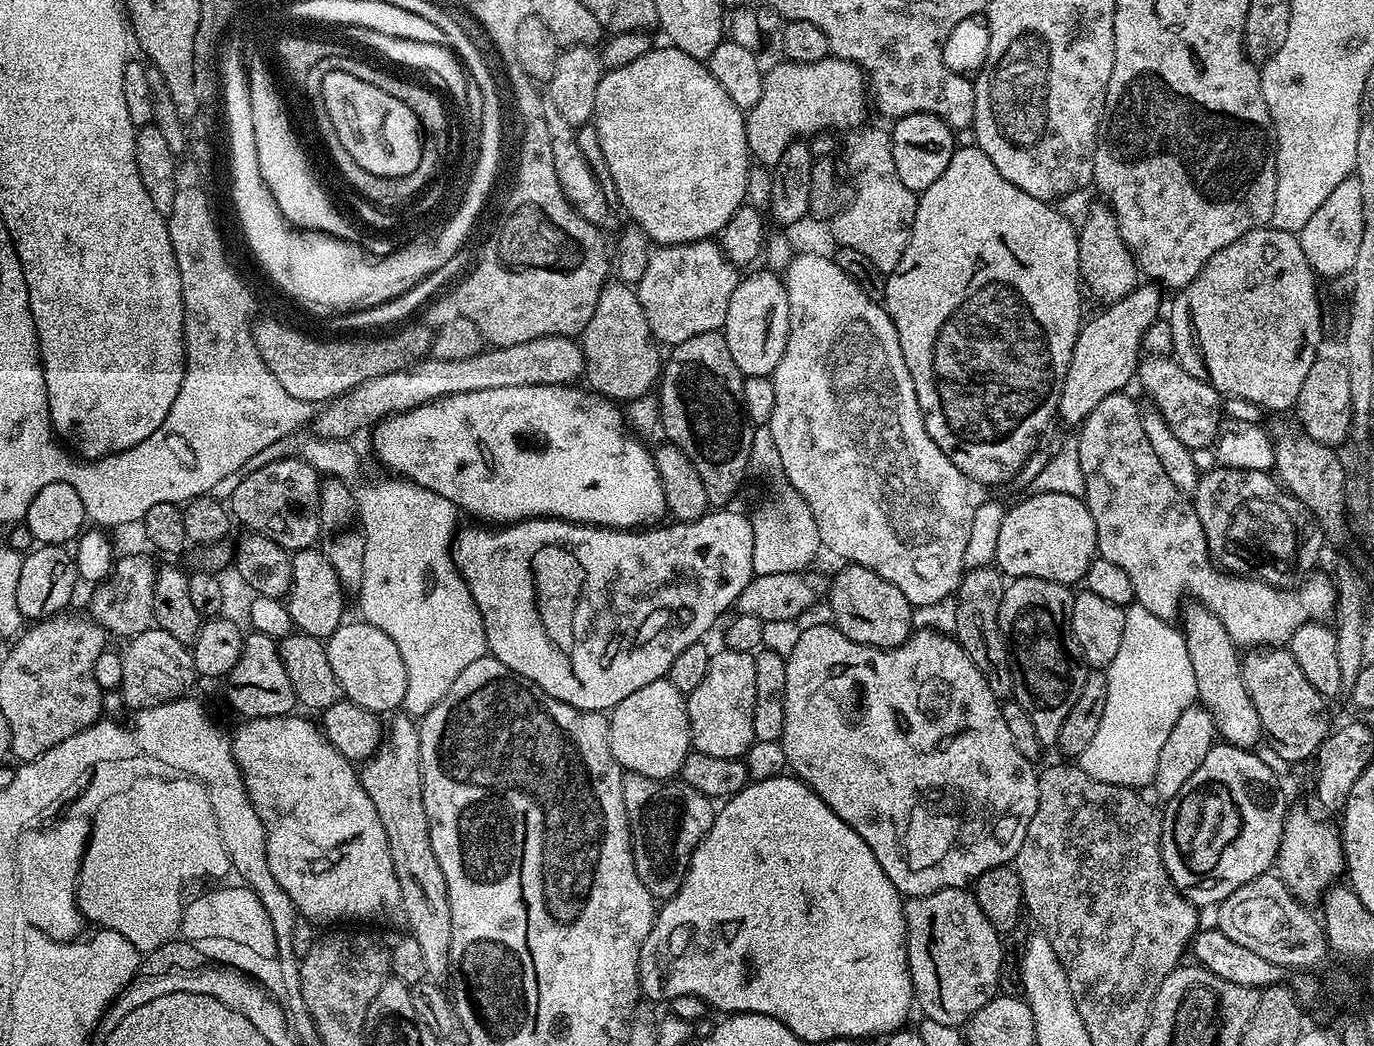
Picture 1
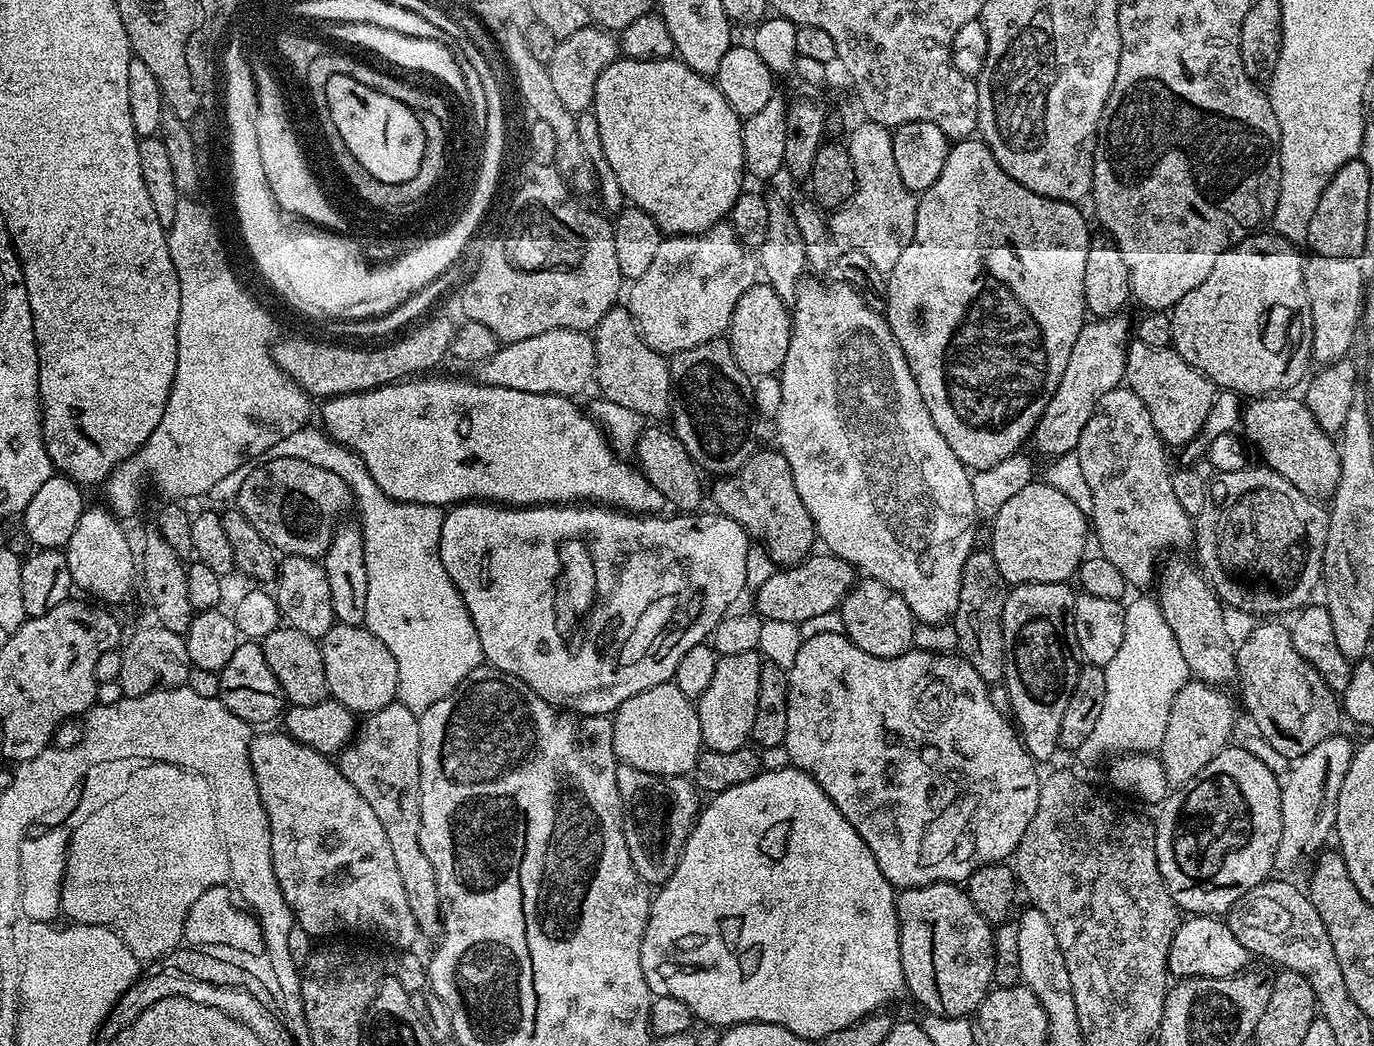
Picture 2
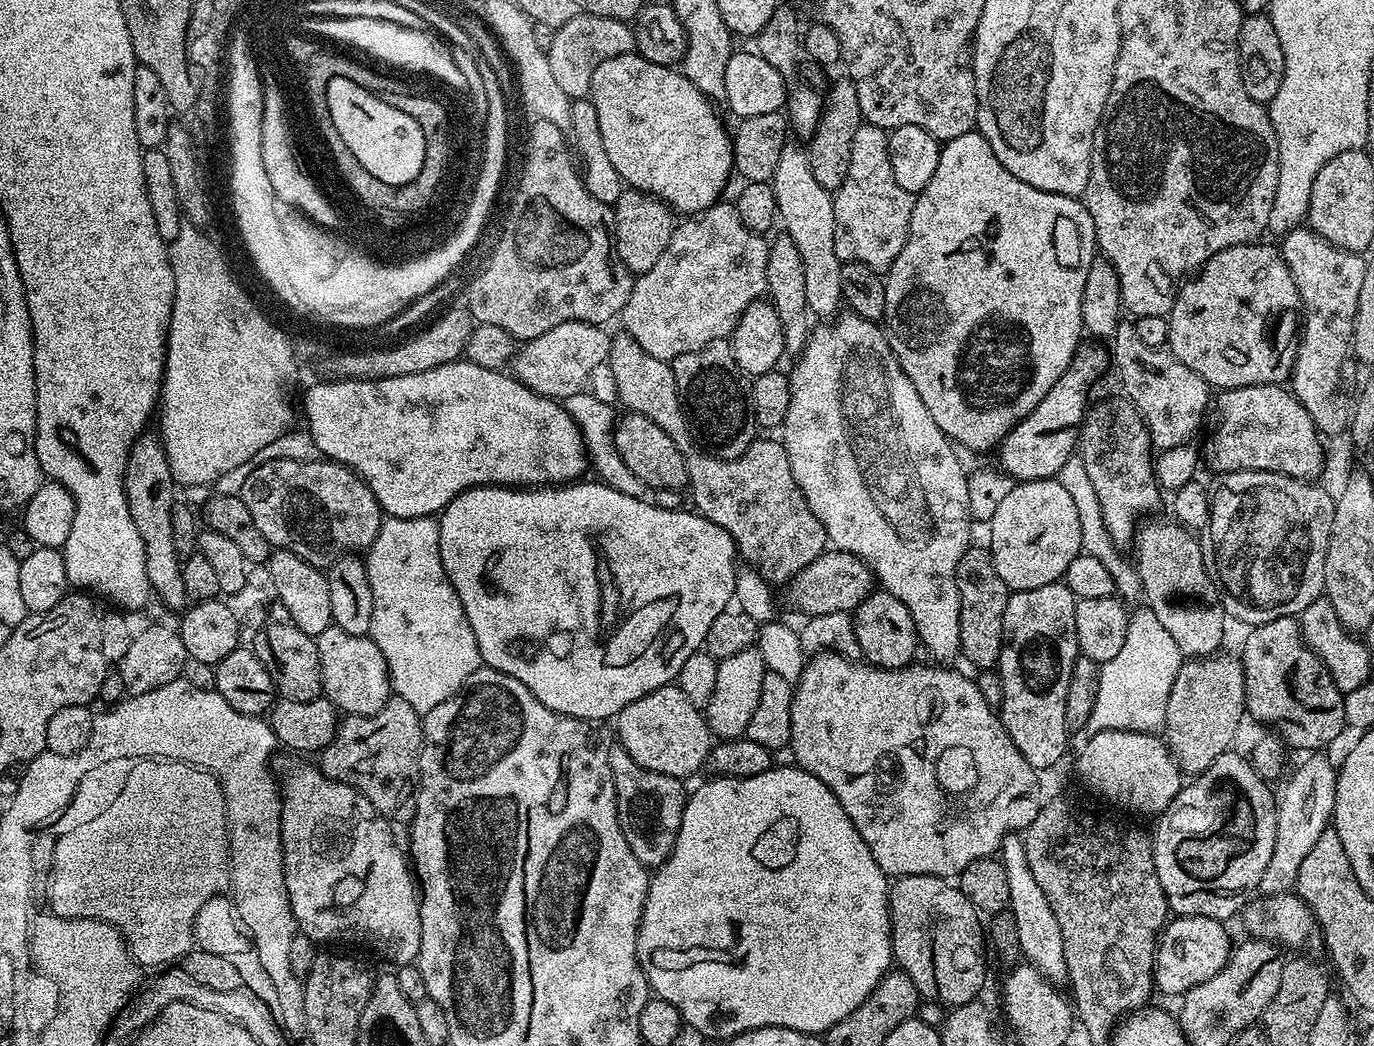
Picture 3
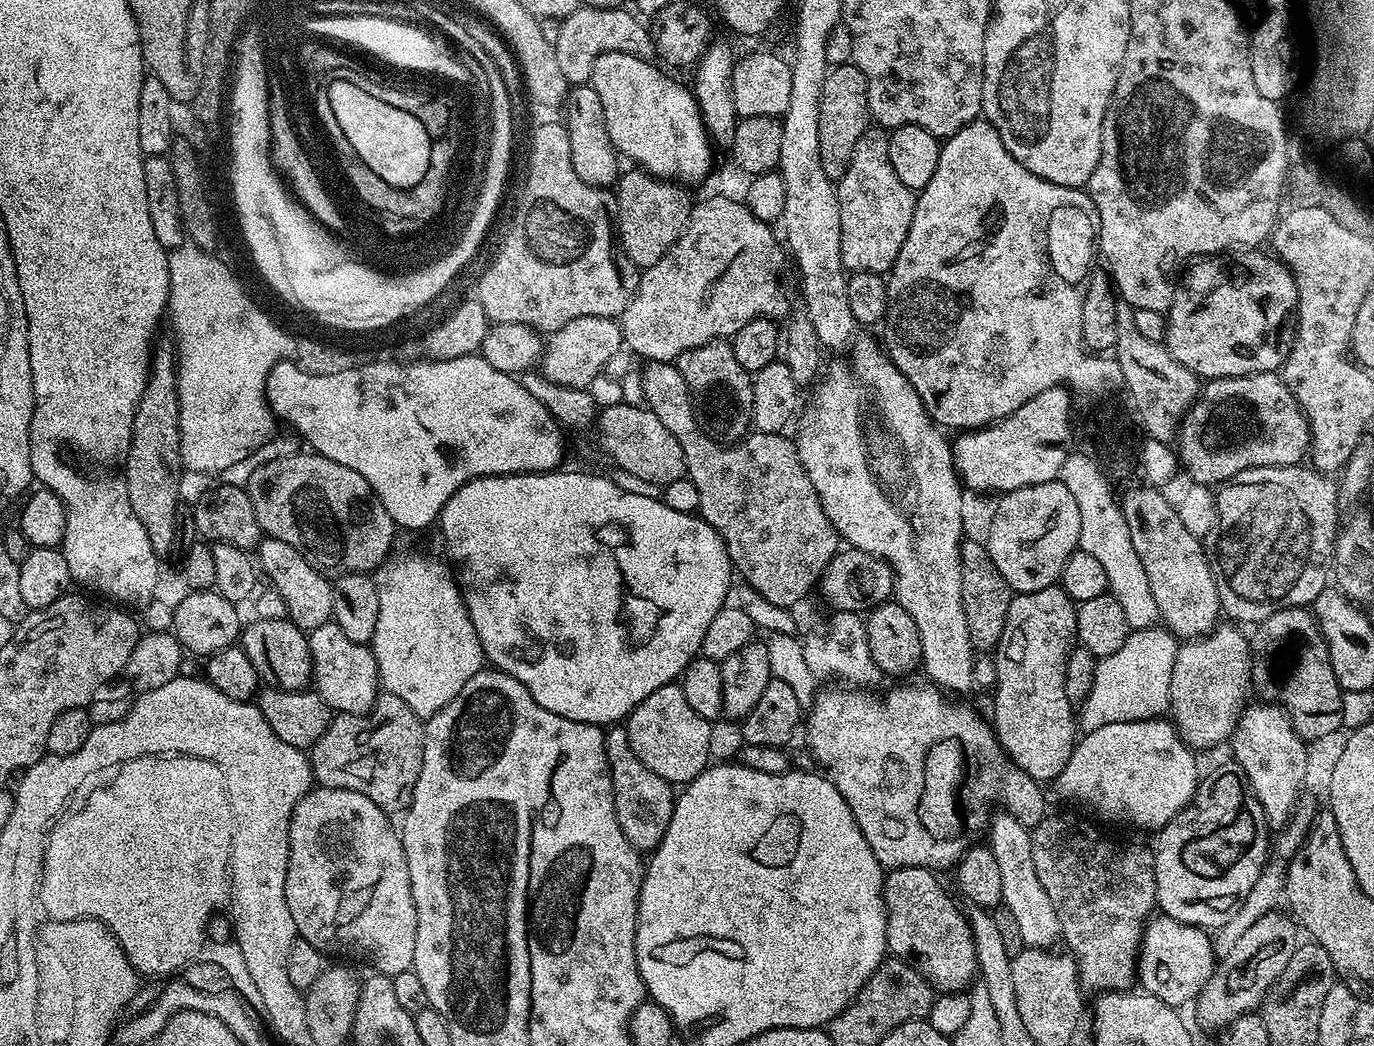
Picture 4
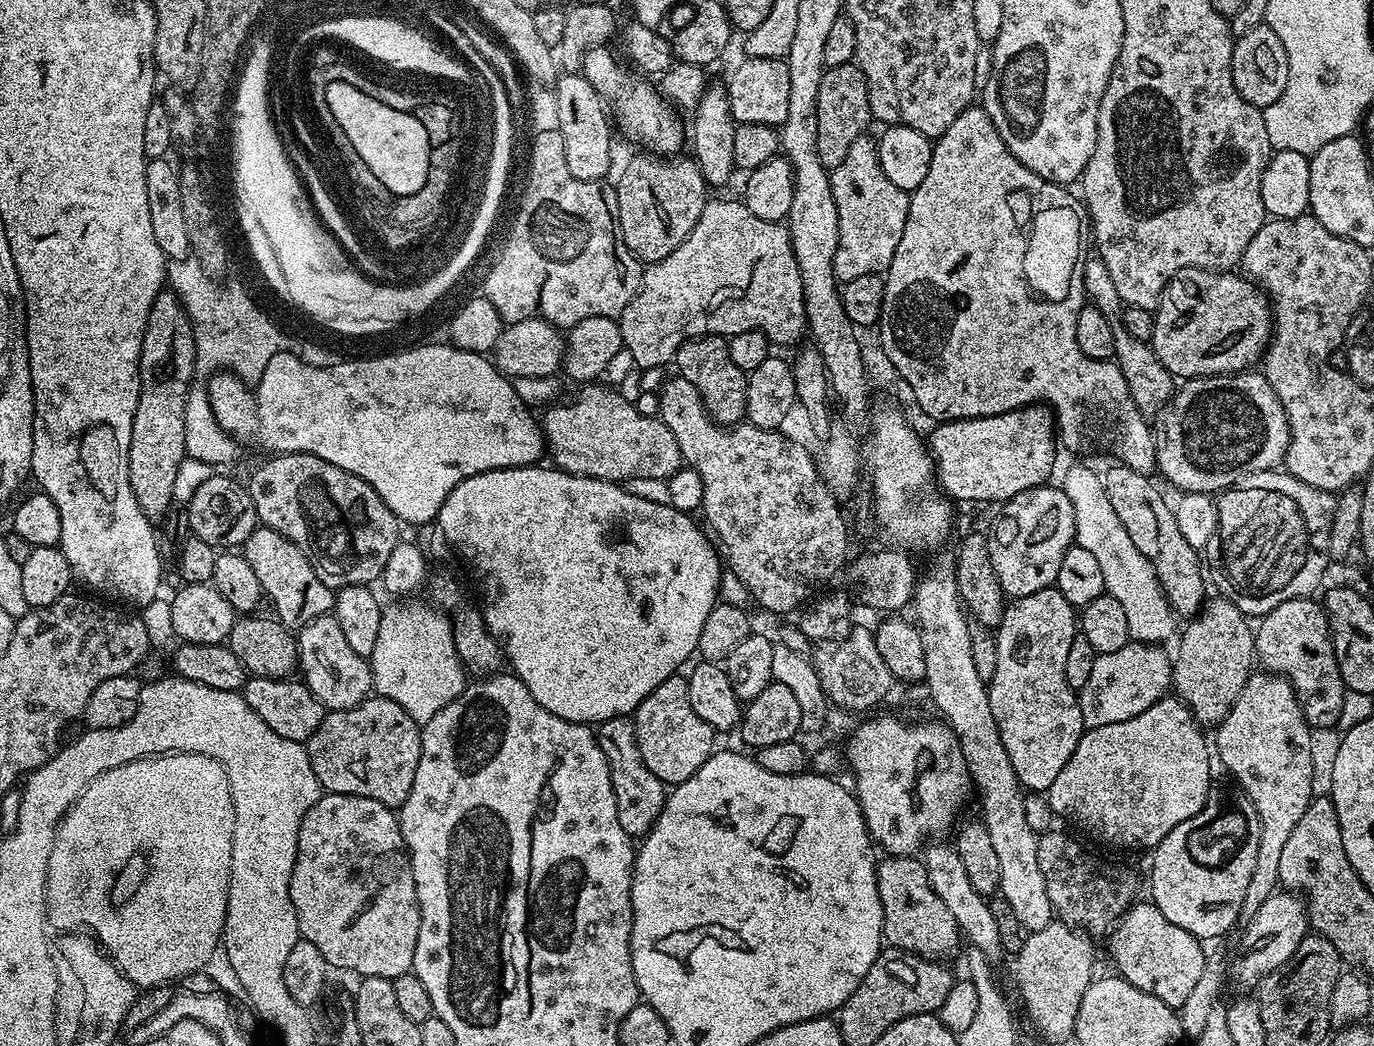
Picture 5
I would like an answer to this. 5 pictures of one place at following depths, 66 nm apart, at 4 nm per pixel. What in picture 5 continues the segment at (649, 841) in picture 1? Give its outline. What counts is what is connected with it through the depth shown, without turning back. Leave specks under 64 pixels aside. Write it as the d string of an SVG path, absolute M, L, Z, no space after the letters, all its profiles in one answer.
M619 716L603 720L595 729L598 746L602 746L602 754L606 754L606 762L610 766L610 782L614 786L614 798L618 806L618 822L622 830L633 838L643 838L654 826L656 819L662 814L666 799L666 786L642 762L642 754L636 741L636 722L632 716Z

